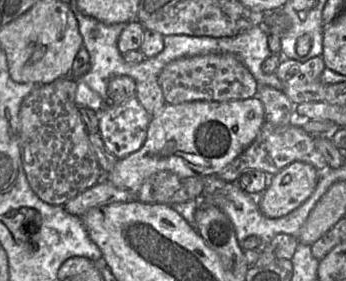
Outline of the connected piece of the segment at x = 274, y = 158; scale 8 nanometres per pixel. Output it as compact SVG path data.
M265 121L254 141L216 176L229 183L234 183L244 171L250 169L259 170L268 176L273 176L293 162L305 162L319 172L328 168L324 156L316 148L315 137L305 132L298 124L276 126Z

